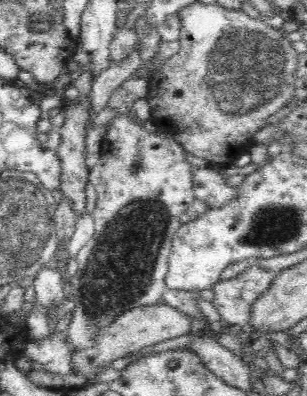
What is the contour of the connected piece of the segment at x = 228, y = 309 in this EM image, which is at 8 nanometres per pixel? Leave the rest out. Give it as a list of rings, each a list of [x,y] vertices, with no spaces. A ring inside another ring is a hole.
[[[257,265],[248,266],[237,276],[211,286],[214,307],[224,324],[246,326],[251,306],[266,292],[279,273]]]

